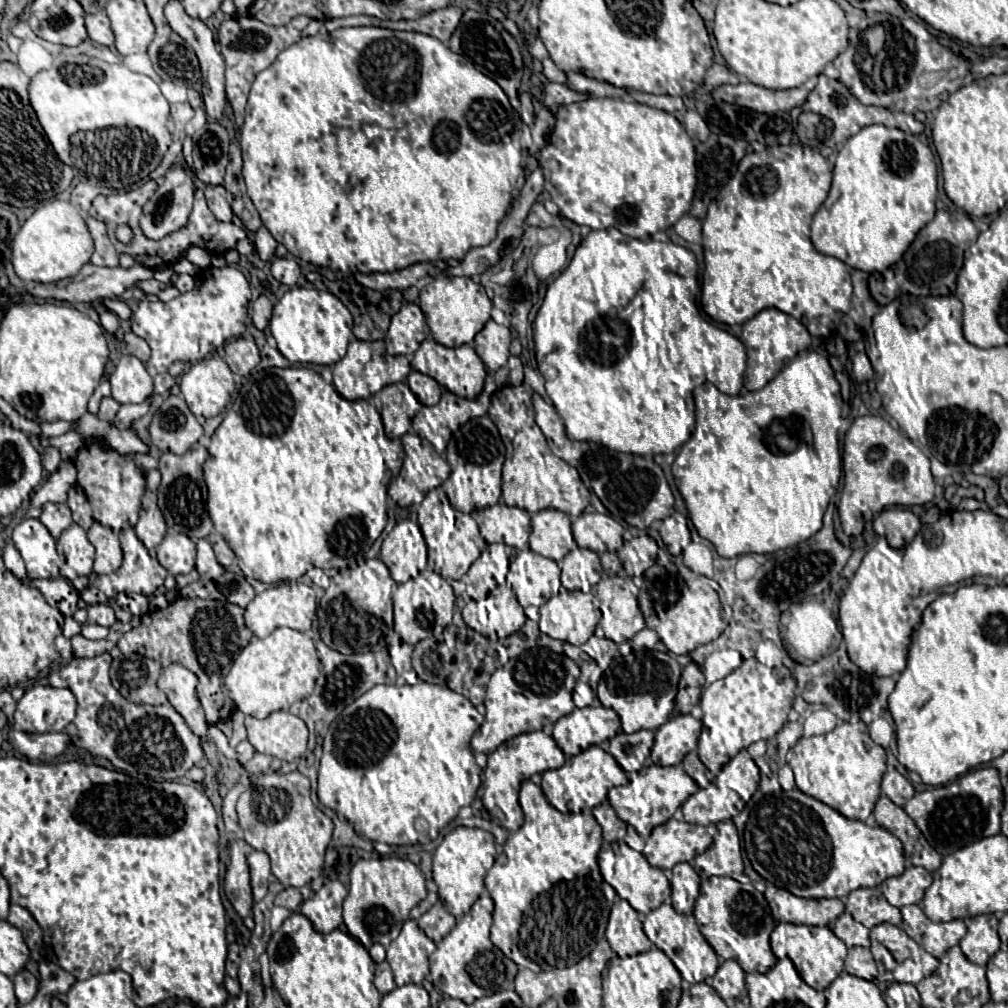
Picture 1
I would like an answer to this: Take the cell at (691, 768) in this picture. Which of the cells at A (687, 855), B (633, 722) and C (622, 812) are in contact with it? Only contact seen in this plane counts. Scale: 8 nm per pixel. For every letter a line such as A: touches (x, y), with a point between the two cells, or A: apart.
A: apart
B: apart
C: touches (689, 776)

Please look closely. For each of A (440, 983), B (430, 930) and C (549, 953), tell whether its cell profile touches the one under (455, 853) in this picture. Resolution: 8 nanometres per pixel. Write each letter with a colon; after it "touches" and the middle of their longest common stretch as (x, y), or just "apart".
A: touches (471, 906)
B: touches (447, 910)
C: touches (488, 869)

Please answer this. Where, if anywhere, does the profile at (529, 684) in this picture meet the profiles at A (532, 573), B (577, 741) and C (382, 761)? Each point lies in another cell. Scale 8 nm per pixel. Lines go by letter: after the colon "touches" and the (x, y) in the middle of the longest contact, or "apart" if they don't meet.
A: apart
B: touches (565, 715)
C: touches (476, 731)

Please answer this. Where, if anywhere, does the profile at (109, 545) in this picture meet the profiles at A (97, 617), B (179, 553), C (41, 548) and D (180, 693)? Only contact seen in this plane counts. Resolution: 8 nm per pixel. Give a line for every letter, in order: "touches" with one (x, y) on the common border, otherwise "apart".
A: apart
B: apart
C: apart
D: apart

